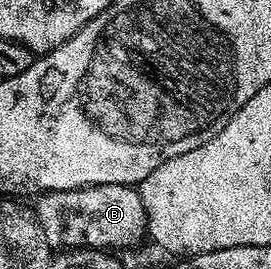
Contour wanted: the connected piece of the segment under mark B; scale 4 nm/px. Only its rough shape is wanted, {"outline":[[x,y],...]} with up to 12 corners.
{"outline":[[137,187],[43,192],[51,249],[134,248],[148,236]]}

